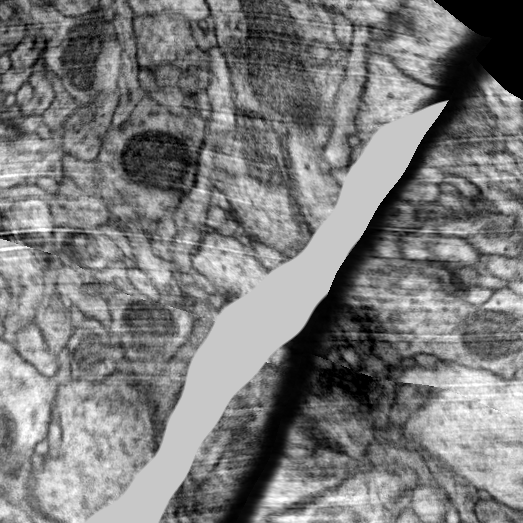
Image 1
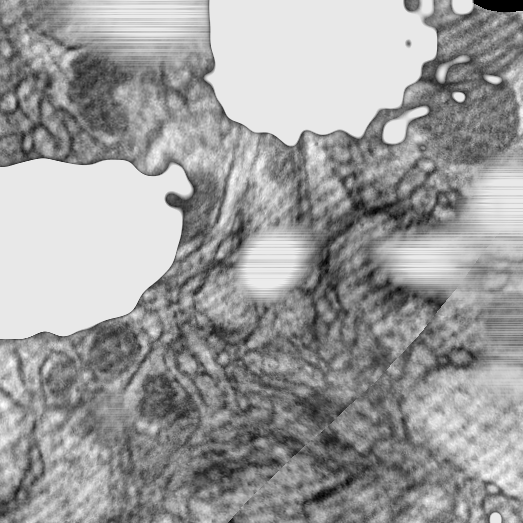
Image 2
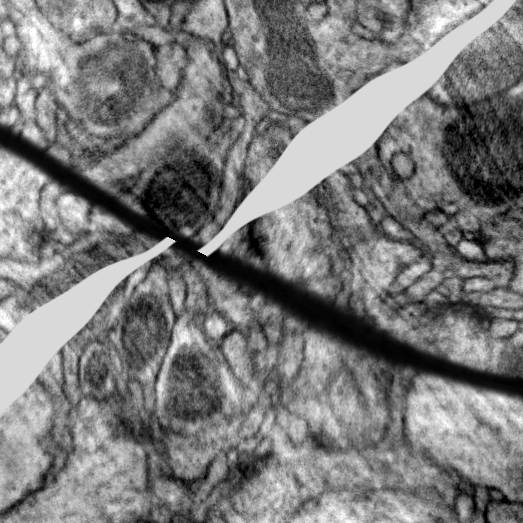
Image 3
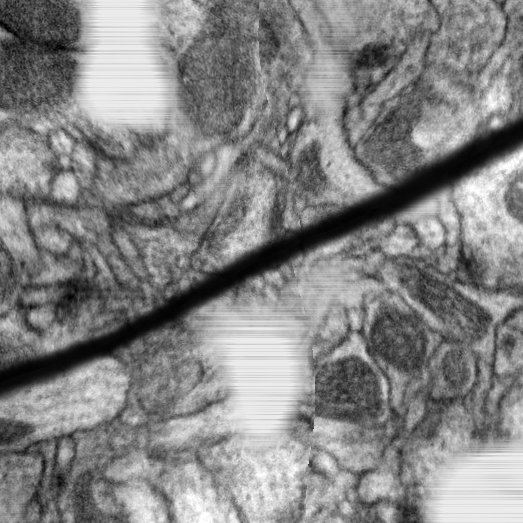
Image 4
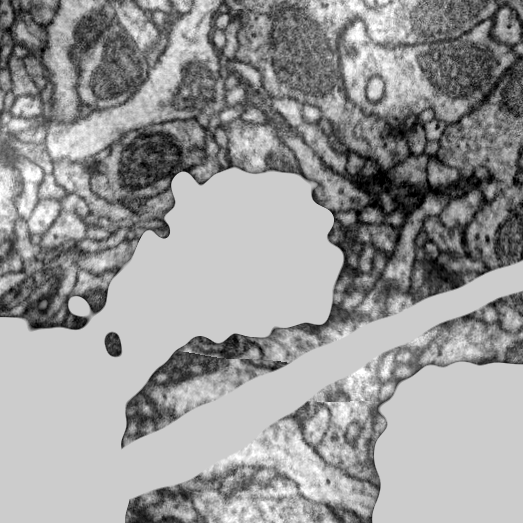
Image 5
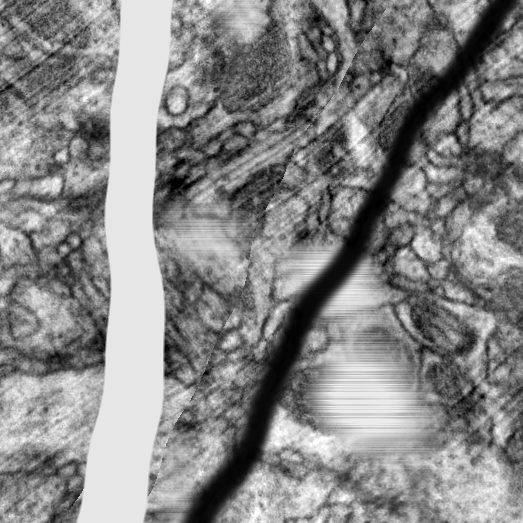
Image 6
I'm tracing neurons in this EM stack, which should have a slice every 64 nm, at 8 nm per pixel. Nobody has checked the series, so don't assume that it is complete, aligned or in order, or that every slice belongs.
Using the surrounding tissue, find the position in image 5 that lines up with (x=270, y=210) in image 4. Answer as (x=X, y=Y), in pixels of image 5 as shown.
(x=234, y=158)

